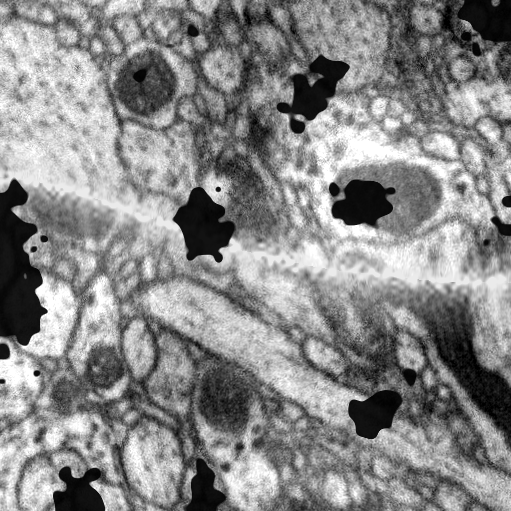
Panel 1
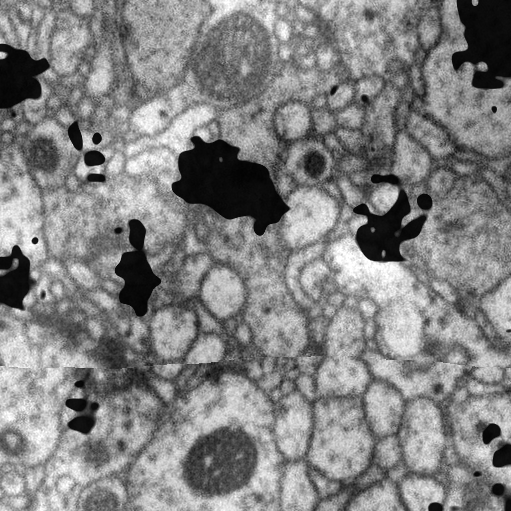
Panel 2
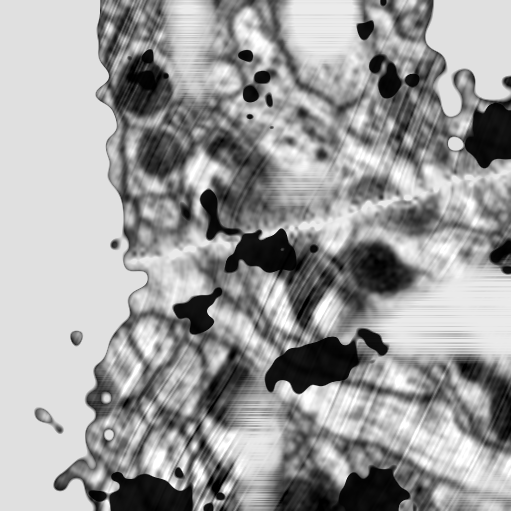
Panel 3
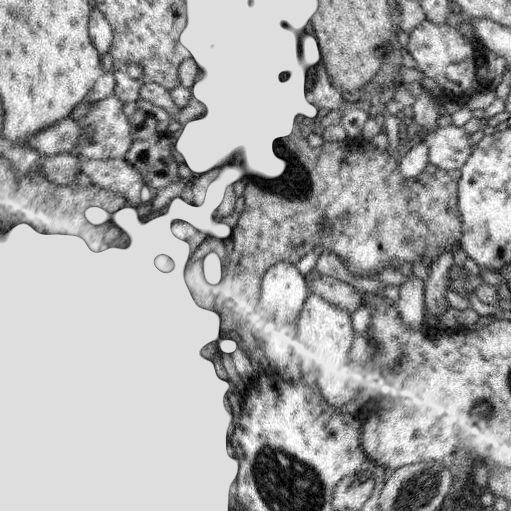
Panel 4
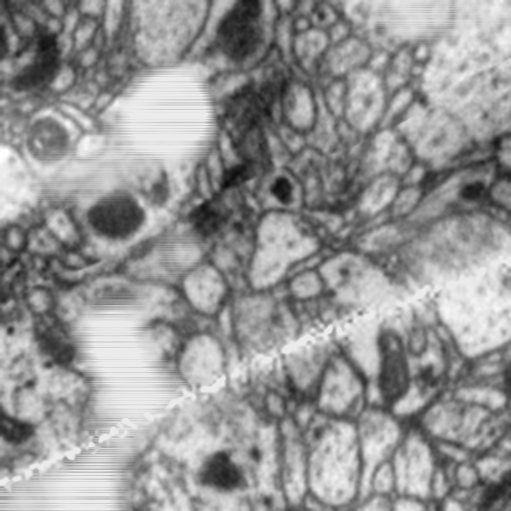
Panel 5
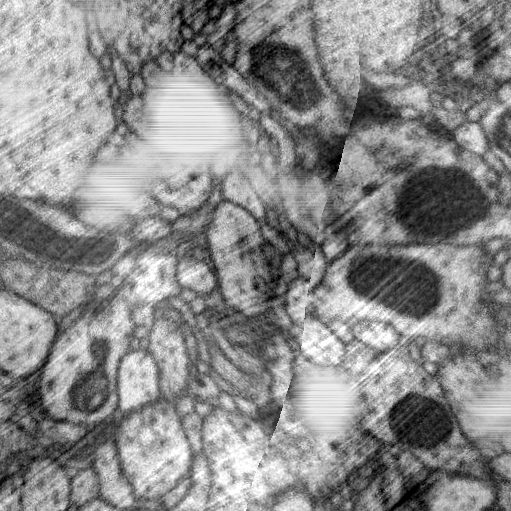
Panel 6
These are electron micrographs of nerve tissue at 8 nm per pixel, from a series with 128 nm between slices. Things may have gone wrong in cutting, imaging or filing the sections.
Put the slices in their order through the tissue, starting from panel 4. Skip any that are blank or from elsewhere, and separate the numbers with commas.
4, 2, 5, 6, 1, 3

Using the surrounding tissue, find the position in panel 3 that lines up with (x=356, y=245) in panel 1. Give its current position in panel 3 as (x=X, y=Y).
(x=373, y=238)

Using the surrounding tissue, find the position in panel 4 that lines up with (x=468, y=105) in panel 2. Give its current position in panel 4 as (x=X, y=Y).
(x=55, y=98)

